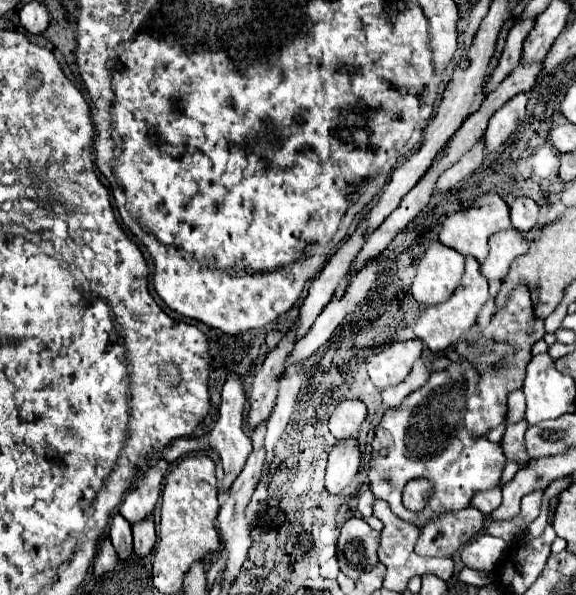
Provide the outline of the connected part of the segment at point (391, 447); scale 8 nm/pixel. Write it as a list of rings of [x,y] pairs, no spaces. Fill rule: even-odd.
[[[518,285],[512,295],[508,297],[506,305],[494,313],[488,327],[482,329],[482,343],[470,343],[472,347],[484,347],[488,343],[510,343],[516,351],[512,353],[512,359],[500,359],[494,365],[488,365],[486,371],[480,371],[470,359],[452,361],[446,369],[434,371],[424,387],[410,393],[400,407],[392,407],[384,413],[380,425],[376,427],[376,435],[372,441],[372,461],[368,469],[370,489],[374,497],[388,501],[390,509],[404,521],[410,521],[418,527],[422,527],[428,519],[446,513],[446,511],[458,511],[470,505],[474,493],[496,487],[500,483],[506,457],[500,447],[500,443],[492,443],[486,439],[486,433],[500,423],[504,423],[506,411],[508,411],[508,393],[524,387],[526,377],[526,365],[532,359],[532,345],[544,337],[544,321],[536,317],[530,289],[526,285]],[[412,479],[428,479],[434,485],[434,493],[428,499],[426,507],[422,511],[408,511],[402,503],[402,491],[404,485]]]

